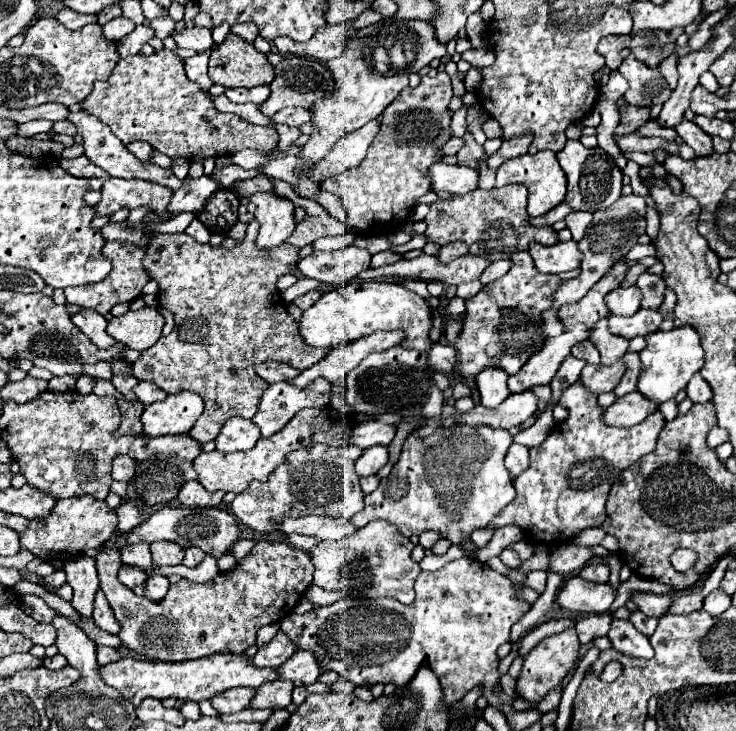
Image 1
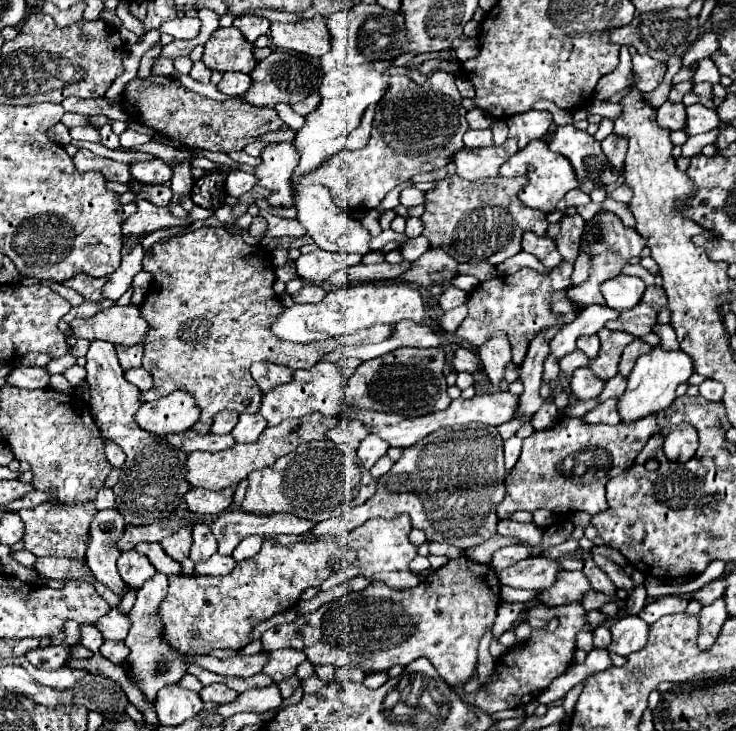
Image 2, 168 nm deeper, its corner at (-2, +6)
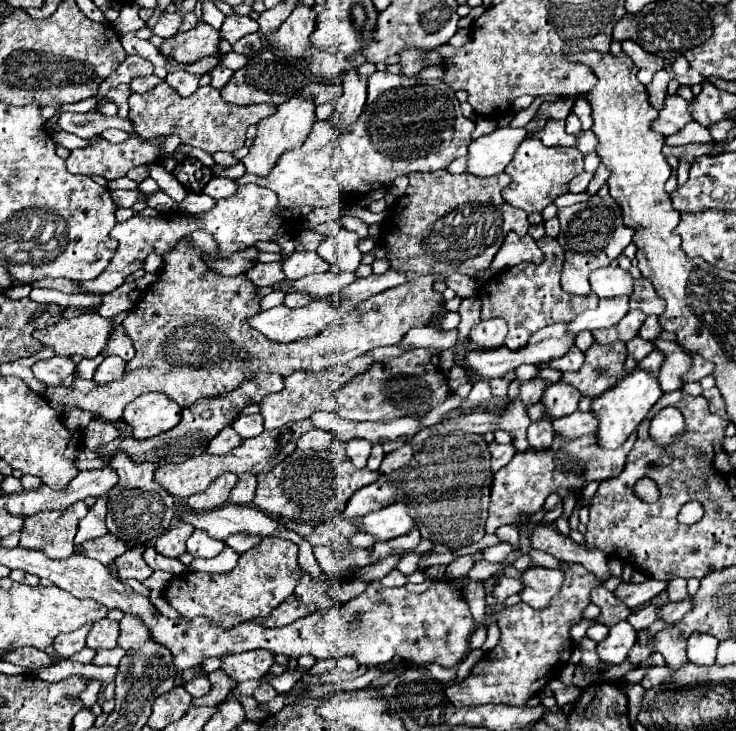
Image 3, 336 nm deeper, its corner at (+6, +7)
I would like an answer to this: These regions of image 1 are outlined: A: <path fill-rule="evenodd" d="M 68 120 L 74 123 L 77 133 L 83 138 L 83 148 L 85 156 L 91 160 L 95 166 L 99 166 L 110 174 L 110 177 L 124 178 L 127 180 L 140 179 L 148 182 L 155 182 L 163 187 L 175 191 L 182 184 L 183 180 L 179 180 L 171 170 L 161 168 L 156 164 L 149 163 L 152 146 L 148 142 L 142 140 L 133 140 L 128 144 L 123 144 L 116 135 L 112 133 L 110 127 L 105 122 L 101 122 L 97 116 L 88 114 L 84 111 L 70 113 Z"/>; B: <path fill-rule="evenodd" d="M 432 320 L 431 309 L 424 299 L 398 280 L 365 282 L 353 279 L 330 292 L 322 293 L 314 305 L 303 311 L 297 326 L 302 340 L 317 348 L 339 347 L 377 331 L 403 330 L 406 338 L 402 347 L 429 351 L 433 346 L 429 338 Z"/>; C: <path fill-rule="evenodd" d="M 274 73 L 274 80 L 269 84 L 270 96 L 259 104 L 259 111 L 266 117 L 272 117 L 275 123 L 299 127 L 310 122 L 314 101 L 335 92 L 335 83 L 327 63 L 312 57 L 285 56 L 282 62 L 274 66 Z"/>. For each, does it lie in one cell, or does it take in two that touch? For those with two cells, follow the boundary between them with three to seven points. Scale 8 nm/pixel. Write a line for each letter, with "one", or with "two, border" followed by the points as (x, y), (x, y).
A: two, border (125, 145), (128, 151), (148, 163)
B: one
C: two, border (309, 111), (301, 106), (287, 106), (282, 107), (270, 116)

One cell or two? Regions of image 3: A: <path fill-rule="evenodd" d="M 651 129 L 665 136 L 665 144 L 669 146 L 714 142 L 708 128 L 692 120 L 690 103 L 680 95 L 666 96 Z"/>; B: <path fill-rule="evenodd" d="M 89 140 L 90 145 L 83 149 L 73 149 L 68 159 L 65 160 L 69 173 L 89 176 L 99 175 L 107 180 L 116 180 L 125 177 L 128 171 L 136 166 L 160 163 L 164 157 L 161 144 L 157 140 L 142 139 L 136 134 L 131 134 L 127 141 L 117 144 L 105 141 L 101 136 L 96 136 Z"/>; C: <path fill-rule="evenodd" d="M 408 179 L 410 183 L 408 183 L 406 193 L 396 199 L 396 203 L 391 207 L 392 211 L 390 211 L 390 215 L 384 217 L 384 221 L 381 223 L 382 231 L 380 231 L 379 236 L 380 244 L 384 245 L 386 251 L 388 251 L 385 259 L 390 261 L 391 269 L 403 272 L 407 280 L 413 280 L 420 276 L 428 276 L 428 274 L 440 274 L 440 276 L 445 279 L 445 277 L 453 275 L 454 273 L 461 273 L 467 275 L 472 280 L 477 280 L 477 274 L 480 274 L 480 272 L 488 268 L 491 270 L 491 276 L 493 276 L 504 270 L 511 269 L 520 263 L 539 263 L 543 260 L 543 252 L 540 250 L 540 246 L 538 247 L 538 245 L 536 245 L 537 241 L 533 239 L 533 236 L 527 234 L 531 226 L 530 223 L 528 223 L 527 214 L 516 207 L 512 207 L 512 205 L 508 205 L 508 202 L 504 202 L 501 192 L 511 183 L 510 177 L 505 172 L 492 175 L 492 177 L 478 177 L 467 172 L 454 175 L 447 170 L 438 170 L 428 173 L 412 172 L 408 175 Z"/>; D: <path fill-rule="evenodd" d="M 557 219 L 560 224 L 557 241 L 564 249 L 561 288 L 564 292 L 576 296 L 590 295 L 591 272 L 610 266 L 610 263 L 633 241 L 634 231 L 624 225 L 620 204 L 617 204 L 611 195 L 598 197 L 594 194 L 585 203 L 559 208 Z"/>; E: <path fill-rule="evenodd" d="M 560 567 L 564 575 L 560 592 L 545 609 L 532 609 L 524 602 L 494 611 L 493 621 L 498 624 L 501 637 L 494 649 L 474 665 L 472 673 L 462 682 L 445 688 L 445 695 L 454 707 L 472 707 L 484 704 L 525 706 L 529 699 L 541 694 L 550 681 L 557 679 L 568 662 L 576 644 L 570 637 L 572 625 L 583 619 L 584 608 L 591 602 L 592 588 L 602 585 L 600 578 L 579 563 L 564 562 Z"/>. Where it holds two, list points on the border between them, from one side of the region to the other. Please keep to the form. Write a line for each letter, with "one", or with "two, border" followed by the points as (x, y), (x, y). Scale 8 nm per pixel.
A: two, border (692, 120), (682, 128), (665, 136)
B: one
C: two, border (527, 234), (521, 235), (515, 231), (510, 231), (503, 238), (489, 268)
D: one
E: one

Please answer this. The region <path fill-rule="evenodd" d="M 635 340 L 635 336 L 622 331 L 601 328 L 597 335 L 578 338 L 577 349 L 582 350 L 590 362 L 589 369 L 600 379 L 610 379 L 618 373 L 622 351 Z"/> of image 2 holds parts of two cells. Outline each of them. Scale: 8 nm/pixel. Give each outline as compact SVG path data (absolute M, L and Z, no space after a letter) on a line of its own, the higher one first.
M601 328L597 333L601 349L596 358L590 359L589 369L600 379L610 379L618 373L618 365L622 351L635 340L635 336L622 331Z
M598 335L579 337L577 341L577 349L582 350L582 352L588 356L588 359L596 358L601 349Z

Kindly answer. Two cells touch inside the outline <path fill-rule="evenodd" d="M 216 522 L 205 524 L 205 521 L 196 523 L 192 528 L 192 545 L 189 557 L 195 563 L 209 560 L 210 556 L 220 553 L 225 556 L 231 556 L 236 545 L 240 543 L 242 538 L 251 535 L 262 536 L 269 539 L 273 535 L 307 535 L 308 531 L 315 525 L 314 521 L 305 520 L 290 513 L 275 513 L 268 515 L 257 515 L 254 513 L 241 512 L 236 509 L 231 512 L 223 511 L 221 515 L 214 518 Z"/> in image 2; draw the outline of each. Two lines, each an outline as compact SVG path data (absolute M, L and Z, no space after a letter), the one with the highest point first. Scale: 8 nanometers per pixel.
M236 509L223 511L210 522L211 530L217 540L217 553L231 556L242 538L251 535L269 539L273 535L307 535L315 525L290 513L257 515Z
M205 521L196 523L192 528L192 545L189 552L189 557L195 563L209 560L210 556L217 553L217 540L211 530L210 523Z

